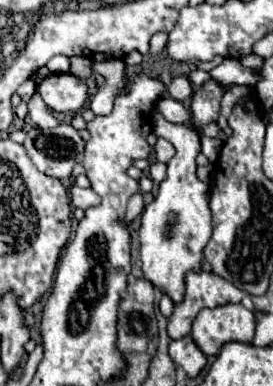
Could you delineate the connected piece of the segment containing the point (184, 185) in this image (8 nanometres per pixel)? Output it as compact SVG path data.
M214 81L204 83L192 97L192 123L194 129L188 125L174 125L168 123L158 111L154 115L154 135L170 141L176 147L174 159L168 163L168 177L166 181L160 183L156 199L146 207L142 215L142 227L140 227L140 261L142 261L142 271L148 281L152 281L162 293L168 293L174 303L180 303L184 297L184 275L188 271L198 271L200 261L202 261L202 249L208 243L208 237L212 235L212 223L210 223L210 209L208 209L208 185L198 181L196 177L196 155L200 153L200 135L202 135L202 125L212 123L218 119L218 109L220 109L220 99L222 99L222 89Z

